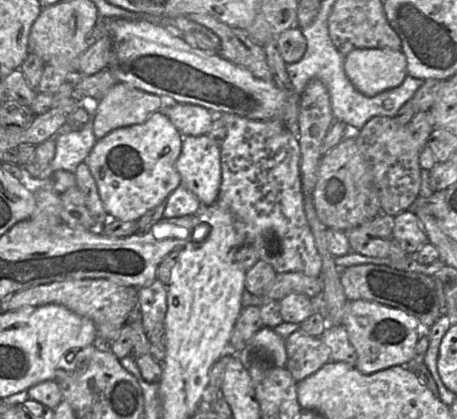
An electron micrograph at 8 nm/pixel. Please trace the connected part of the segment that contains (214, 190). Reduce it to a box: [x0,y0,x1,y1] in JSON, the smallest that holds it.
[175,134,221,206]

